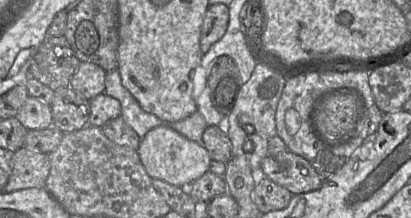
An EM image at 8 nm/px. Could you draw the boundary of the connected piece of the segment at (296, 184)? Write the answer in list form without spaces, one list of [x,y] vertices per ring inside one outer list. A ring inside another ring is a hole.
[[[289,150],[266,156],[260,169],[266,178],[293,195],[318,190],[323,184],[311,163]]]

